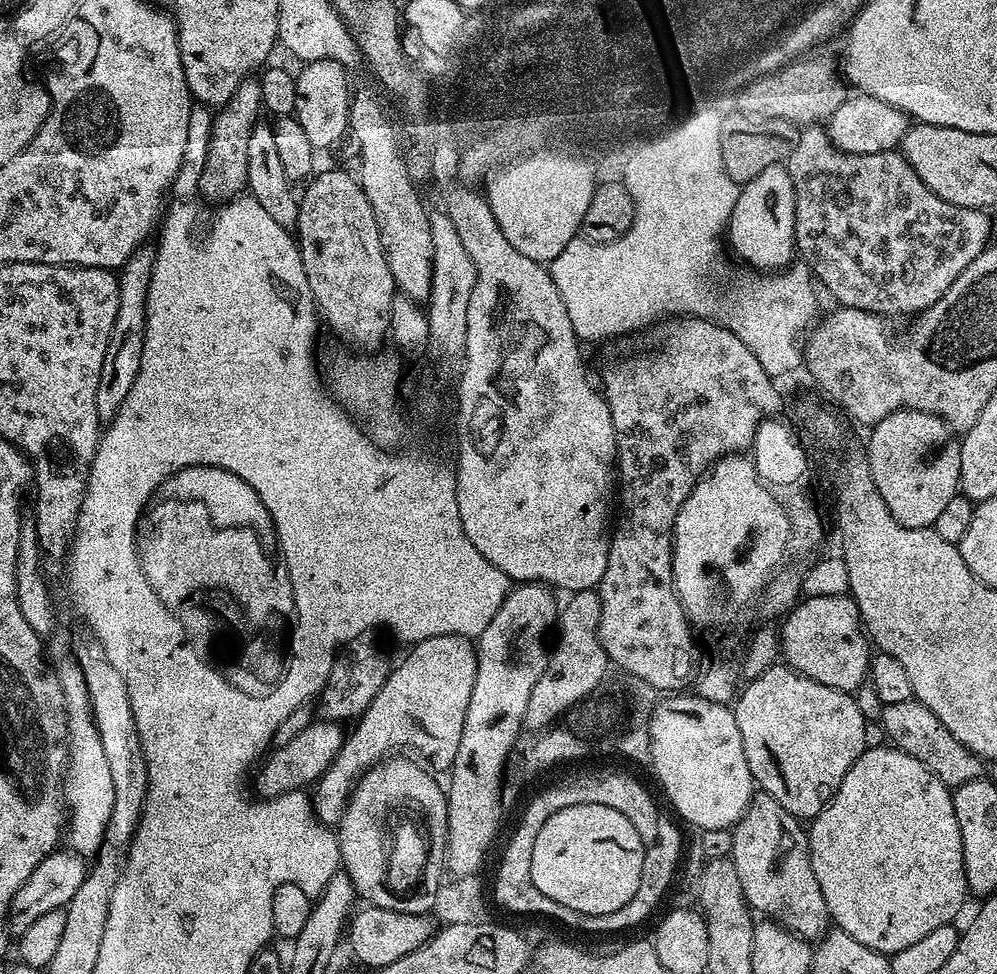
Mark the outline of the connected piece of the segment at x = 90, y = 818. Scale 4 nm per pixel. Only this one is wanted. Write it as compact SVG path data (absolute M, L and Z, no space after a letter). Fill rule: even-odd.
M77 686L77 688L68 688L66 692L66 709L68 714L68 751L70 753L70 759L68 761L66 779L63 783L64 785L64 798L66 801L66 844L68 840L67 847L71 851L77 852L79 854L95 854L99 852L101 844L104 842L104 831L106 830L108 823L110 822L110 810L114 806L114 782L110 782L110 766L106 766L106 754L102 754L102 742L100 741L100 735L96 731L96 723L92 721L92 709L90 707L89 700L84 695L84 688Z

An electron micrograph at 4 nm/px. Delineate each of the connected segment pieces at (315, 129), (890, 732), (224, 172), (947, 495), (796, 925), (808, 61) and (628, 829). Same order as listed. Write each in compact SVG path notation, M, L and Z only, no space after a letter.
M318 60L305 63L296 76L296 111L297 122L306 130L306 138L310 138L312 147L317 150L328 148L343 138L349 131L348 105L350 103L350 87L343 64L334 60Z
M913 698L906 702L885 704L879 724L884 728L885 737L895 747L910 754L910 758L918 758L918 762L922 762L922 766L926 766L926 770L933 772L950 790L971 780L981 779L980 757L962 746L962 742L958 742L958 738L954 738L954 734L950 734L950 730L946 730L938 718L934 718L934 714L921 700Z
M246 79L240 83L238 90L228 101L219 105L218 111L213 115L208 161L204 164L202 177L202 196L205 201L227 202L245 191L247 185L247 147L252 127L262 116L261 98L262 90L259 79Z
M903 408L871 425L866 459L874 486L894 518L907 528L931 528L950 498L960 492L960 440L957 433L929 412Z
M753 795L744 817L731 829L730 859L734 870L738 870L738 882L742 882L742 894L749 908L761 917L779 922L801 940L816 942L829 931L830 917L826 898L822 898L822 886L814 878L808 833L805 825L800 824L803 823L773 796Z
M804 56L789 65L759 78L737 90L735 111L758 120L775 120L799 126L812 126L825 121L838 110L848 97L847 85L840 79L840 72L828 58Z
M593 804L566 806L542 822L534 854L530 854L530 874L546 898L582 914L610 914L634 898L642 878L645 847L634 826L618 810Z

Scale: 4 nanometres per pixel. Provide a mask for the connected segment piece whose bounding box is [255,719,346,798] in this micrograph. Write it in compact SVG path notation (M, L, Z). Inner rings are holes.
M321 719L306 726L306 730L302 730L302 734L298 734L287 746L276 748L259 765L260 773L258 773L259 768L255 773L256 788L260 791L257 793L264 798L275 798L287 792L298 792L315 785L324 771L332 765L338 750L344 745L346 732L340 728L343 727L339 723Z

